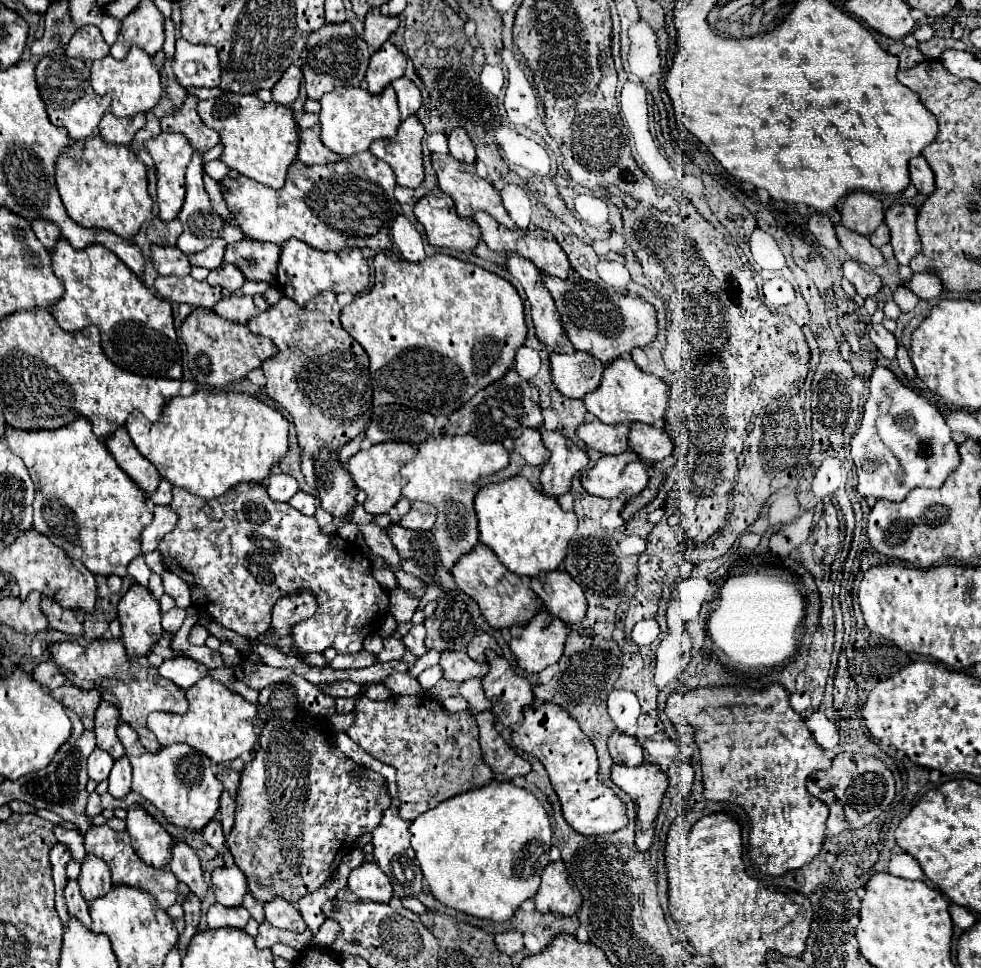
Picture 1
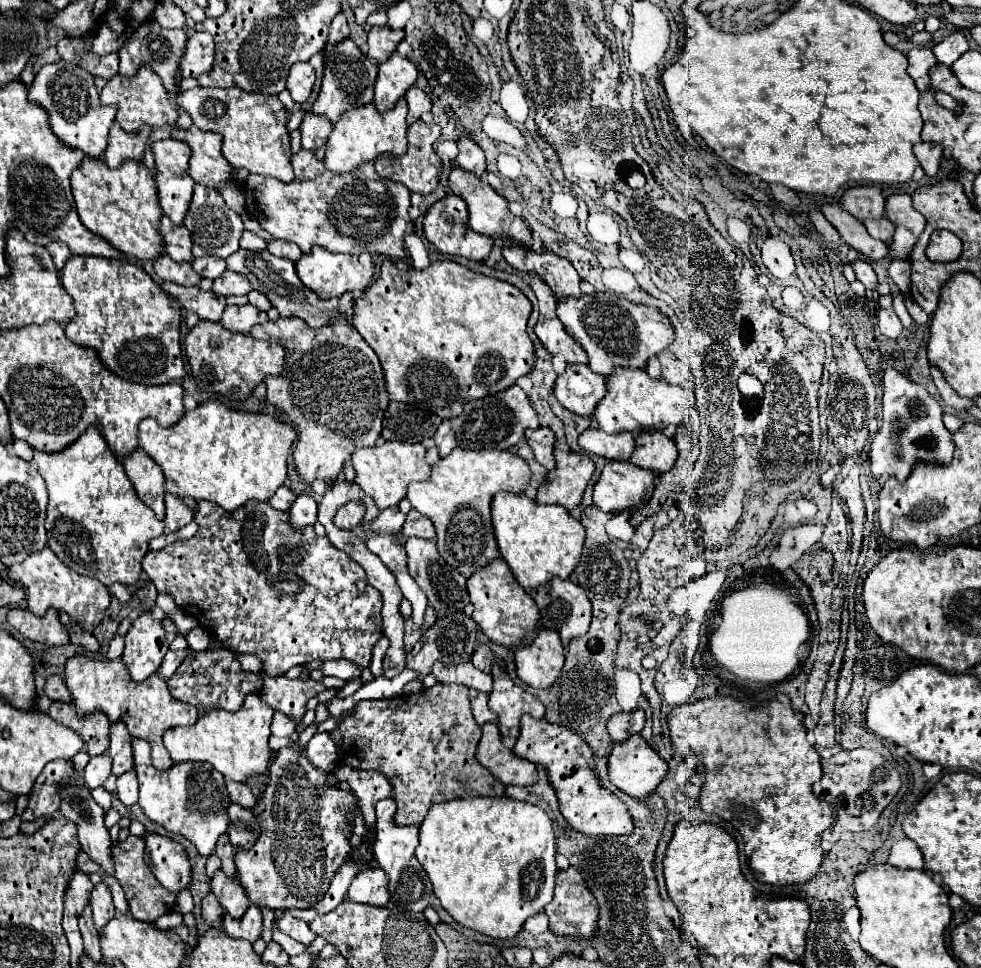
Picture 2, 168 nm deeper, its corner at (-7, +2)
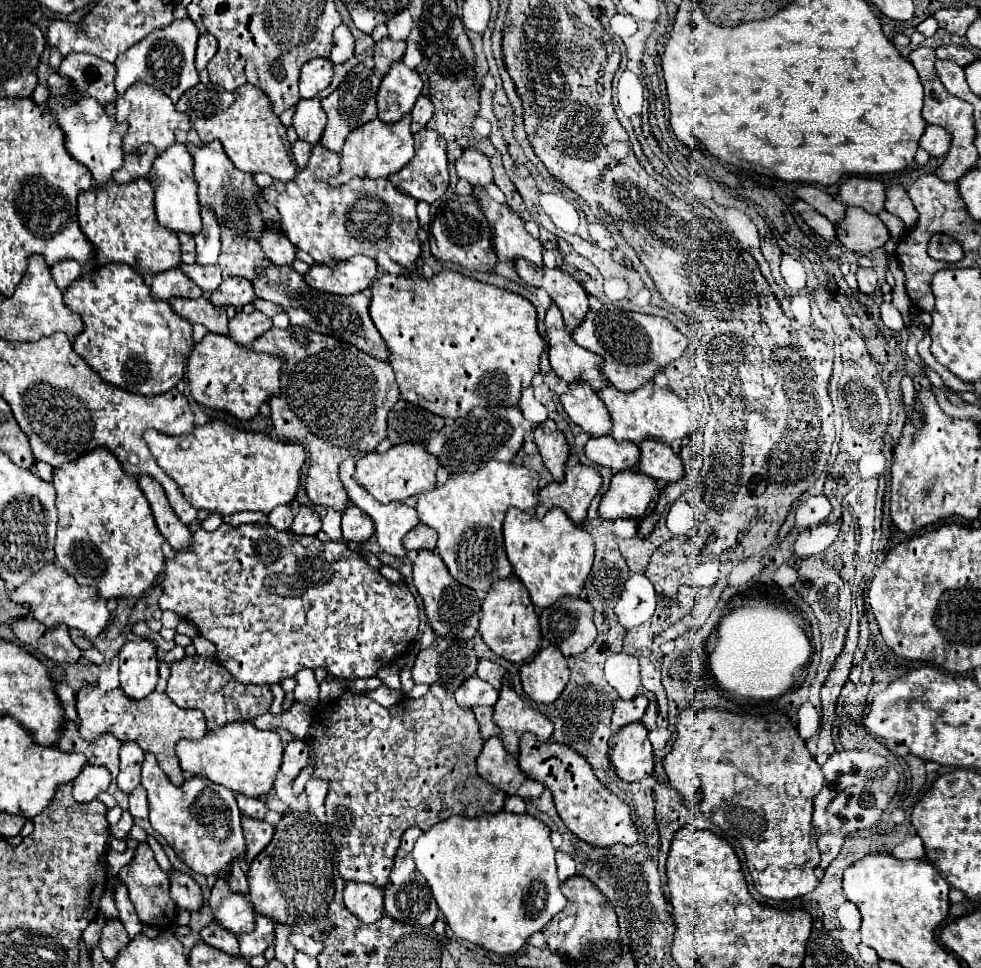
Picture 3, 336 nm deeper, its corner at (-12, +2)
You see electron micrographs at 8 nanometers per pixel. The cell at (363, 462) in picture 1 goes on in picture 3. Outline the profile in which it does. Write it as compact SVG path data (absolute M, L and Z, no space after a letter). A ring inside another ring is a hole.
M402 443L402 445L390 447L386 453L364 455L356 463L354 479L374 499L382 503L390 503L390 501L404 501L422 491L432 491L436 487L436 469L438 469L438 459L434 455L428 455L422 445Z

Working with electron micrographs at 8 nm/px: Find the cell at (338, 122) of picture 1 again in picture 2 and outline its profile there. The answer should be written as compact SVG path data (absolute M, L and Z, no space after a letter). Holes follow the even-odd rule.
M401 97L387 113L379 113L375 103L359 105L359 109L347 109L339 121L335 121L325 143L325 167L331 171L351 171L365 161L375 161L381 153L401 157L407 151L407 101Z

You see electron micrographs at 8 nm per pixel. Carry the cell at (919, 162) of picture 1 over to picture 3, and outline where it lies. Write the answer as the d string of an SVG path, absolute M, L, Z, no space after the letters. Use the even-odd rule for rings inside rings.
M926 123L926 131L920 139L920 147L924 147L932 157L938 157L948 153L950 141L952 141L952 133L948 133L948 129L944 129L942 125Z

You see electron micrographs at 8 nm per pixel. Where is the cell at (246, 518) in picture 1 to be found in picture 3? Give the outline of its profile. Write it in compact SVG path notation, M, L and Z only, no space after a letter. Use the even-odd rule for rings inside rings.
M222 523L216 531L194 531L194 545L190 551L176 551L176 557L166 561L164 569L164 593L160 597L160 609L162 611L174 611L180 617L192 621L198 627L200 637L212 641L216 645L216 659L224 669L236 677L240 683L254 683L254 685L268 685L268 683L280 683L286 677L294 677L300 669L326 669L332 677L340 679L358 679L358 677L376 677L378 669L384 665L394 663L398 657L408 653L408 647L412 645L416 633L418 633L418 605L410 589L404 585L394 585L388 579L380 575L378 569L370 567L366 559L348 549L344 541L320 541L318 537L302 537L294 535L292 531L278 531L272 529L266 523L250 523L242 527L232 527Z

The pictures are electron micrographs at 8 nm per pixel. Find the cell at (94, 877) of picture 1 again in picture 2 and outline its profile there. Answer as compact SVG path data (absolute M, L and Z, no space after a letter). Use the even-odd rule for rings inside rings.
M101 883L95 885L93 891L91 891L91 897L89 897L89 905L93 909L95 927L97 927L97 931L101 931L107 925L107 921L115 915L115 907L113 907L113 901L111 901L111 891Z

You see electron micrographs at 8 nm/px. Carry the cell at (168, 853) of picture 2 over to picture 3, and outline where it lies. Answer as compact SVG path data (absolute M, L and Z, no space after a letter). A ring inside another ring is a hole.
M178 871L170 873L170 897L176 901L180 909L186 911L198 911L204 903L200 885L190 875Z

